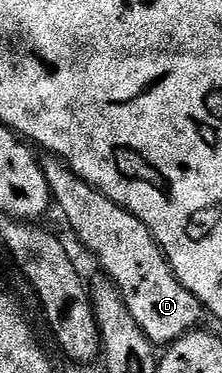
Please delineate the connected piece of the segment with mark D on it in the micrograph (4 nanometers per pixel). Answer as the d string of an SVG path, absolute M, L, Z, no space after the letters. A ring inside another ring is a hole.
M44 154L41 166L52 200L63 210L76 237L99 258L102 274L115 284L133 321L137 321L147 340L156 345L170 345L187 332L196 330L205 316L203 302L181 285L151 230L126 207L117 205L96 187L78 179L62 159Z

